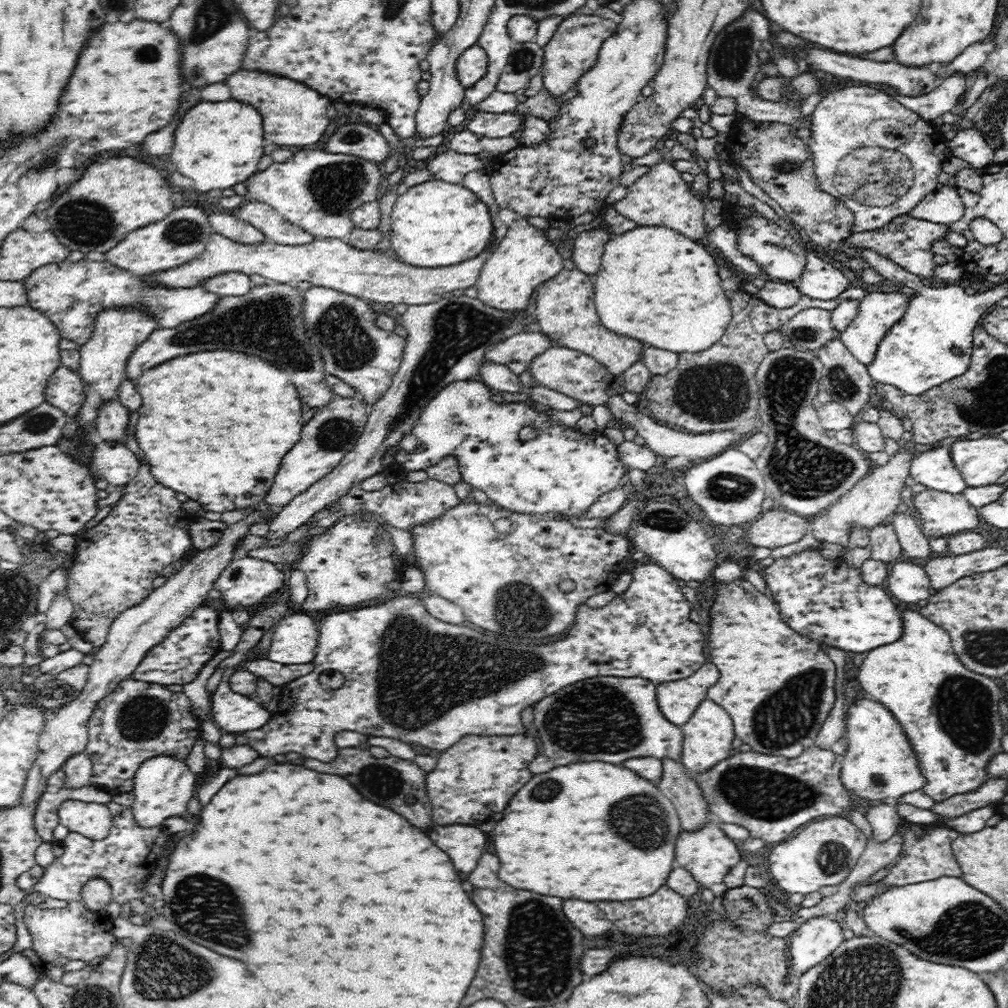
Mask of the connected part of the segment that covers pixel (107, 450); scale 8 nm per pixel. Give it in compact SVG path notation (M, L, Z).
M116 440L97 441L93 450L93 472L110 486L125 485L138 475L136 454Z

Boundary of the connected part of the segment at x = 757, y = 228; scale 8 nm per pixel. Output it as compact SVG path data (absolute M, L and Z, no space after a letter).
M756 213L743 227L737 228L738 250L741 254L753 258L758 271L765 272L765 277L779 282L792 283L798 280L807 265L807 254L794 242L792 236Z

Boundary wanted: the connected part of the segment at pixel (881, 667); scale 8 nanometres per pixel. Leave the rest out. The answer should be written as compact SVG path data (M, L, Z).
M910 608L904 612L902 620L904 636L900 641L865 654L859 666L859 686L868 698L880 702L900 723L916 755L920 773L926 779L922 792L936 803L942 802L951 796L975 791L990 778L988 763L1003 751L1001 740L1006 733L999 704L1006 696L992 678L972 672L960 662L953 651L950 636L936 623Z

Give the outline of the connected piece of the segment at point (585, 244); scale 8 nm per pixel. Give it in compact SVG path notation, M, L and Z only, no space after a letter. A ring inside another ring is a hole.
M586 230L578 234L568 259L574 262L582 273L588 276L596 274L601 265L604 247L613 236L613 233L609 235L602 230Z

